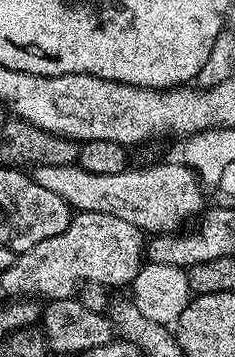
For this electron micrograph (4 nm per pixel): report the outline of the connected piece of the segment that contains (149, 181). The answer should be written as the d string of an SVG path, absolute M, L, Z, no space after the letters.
M180 160L144 166L141 170L129 168L118 172L118 176L94 176L94 172L86 172L79 164L37 166L31 175L38 184L42 184L42 188L50 188L50 192L62 196L62 200L66 200L73 211L106 212L106 216L118 216L118 220L127 220L152 236L179 231L206 206L206 190L197 178L196 171Z

